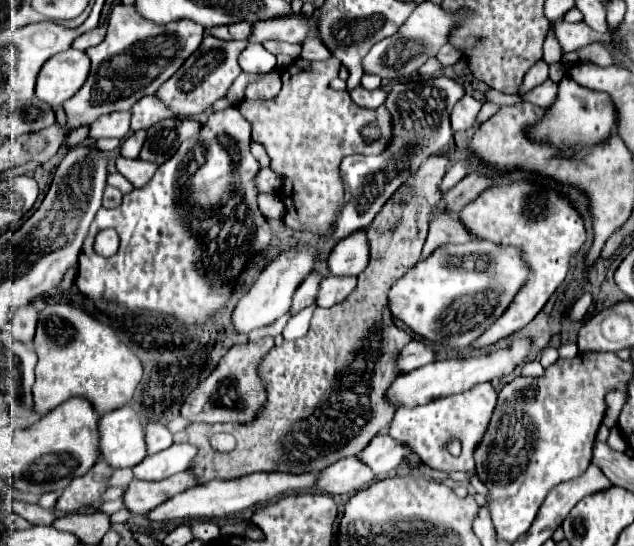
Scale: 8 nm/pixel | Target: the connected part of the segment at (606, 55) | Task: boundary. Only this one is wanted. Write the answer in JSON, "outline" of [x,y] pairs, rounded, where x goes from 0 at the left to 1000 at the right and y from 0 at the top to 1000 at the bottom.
{"outline":[[[934,77],[934,81],[927,81],[927,84],[918,84],[915,106],[918,106],[921,114],[931,110],[931,114],[940,117],[940,121],[968,121],[968,117],[972,117],[962,88],[953,84],[953,81],[946,81],[946,77]]]}

